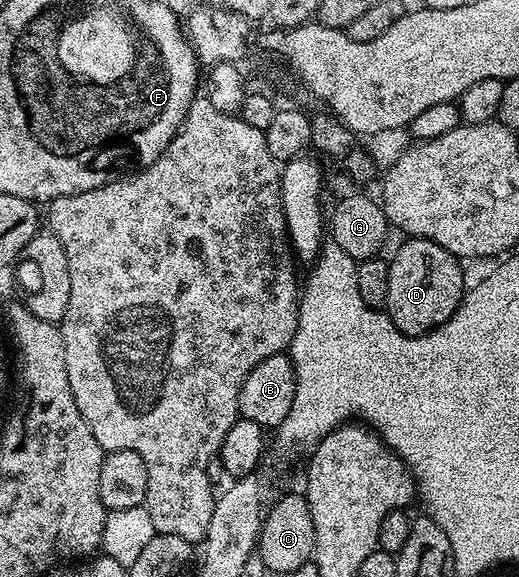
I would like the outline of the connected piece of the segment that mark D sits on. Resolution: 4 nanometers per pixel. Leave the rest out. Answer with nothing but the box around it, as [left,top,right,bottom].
[387,237,464,335]

